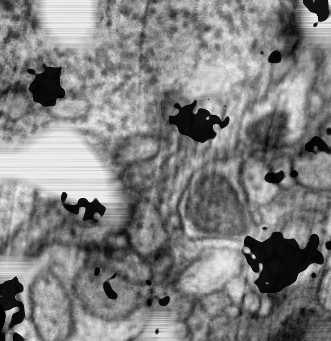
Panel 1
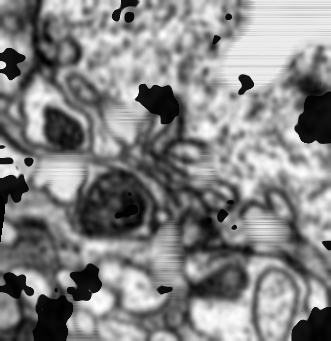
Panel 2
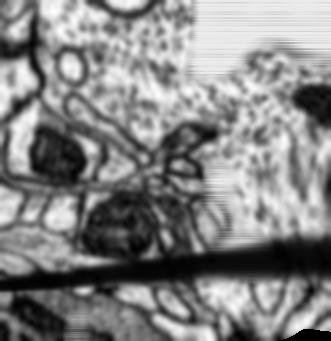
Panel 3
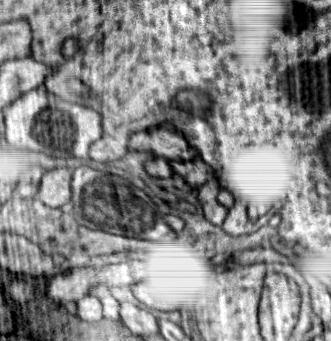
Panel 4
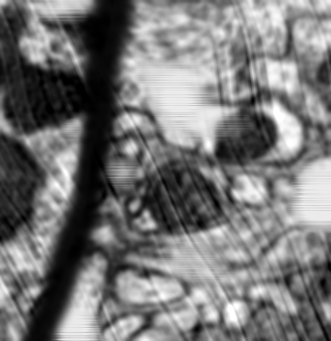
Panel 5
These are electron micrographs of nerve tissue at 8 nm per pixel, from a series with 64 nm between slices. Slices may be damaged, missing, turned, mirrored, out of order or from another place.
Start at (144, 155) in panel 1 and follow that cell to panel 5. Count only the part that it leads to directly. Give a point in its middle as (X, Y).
(127, 123)

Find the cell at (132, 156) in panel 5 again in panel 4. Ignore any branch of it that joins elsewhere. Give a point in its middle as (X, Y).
(157, 169)

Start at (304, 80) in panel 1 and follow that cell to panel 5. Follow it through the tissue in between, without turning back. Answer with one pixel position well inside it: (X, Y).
(262, 134)

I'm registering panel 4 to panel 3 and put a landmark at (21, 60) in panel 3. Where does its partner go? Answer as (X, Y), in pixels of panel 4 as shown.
(21, 51)

